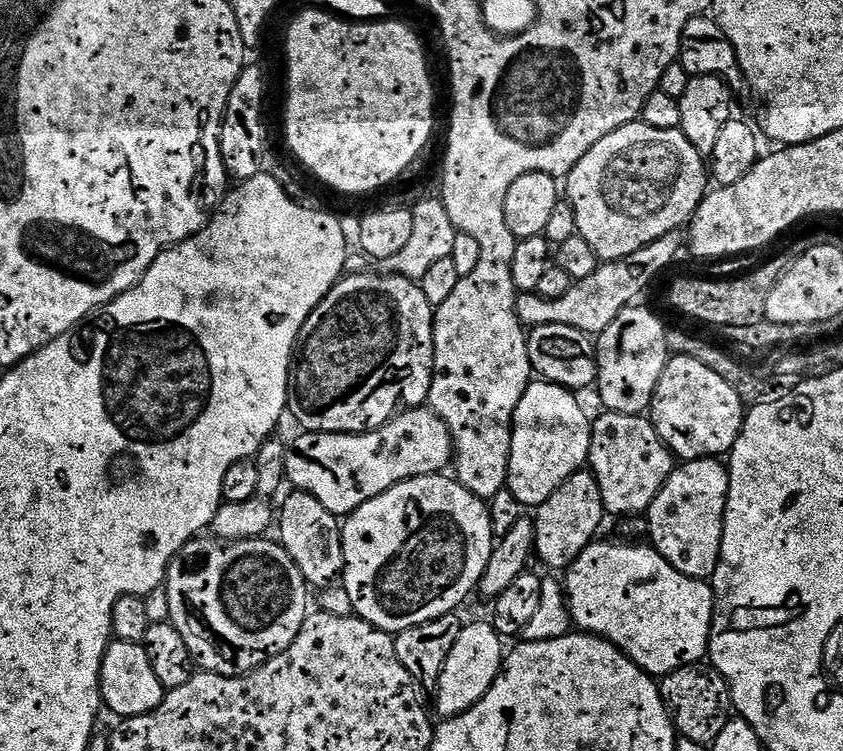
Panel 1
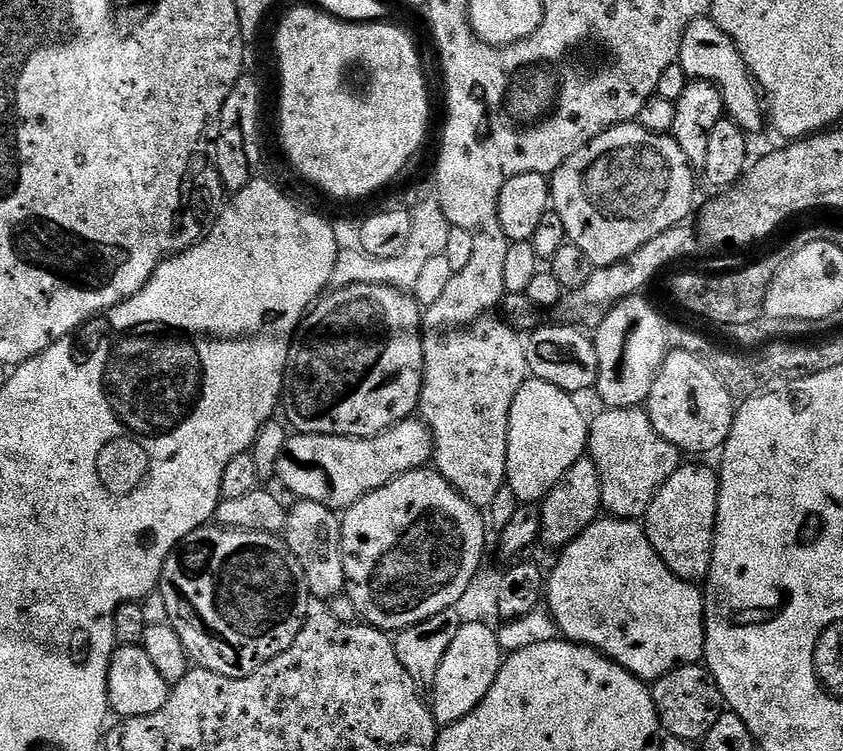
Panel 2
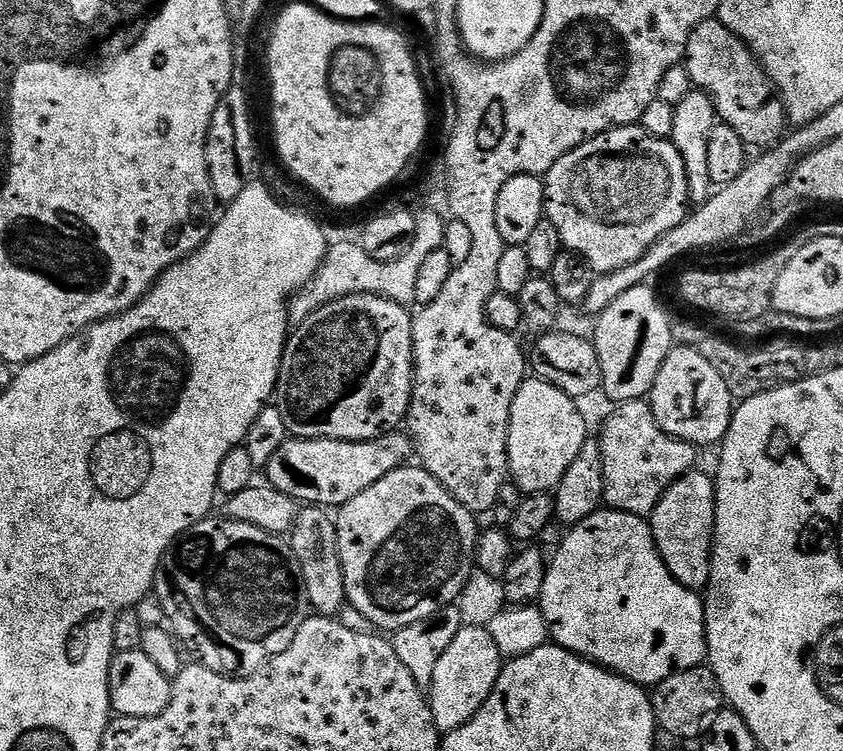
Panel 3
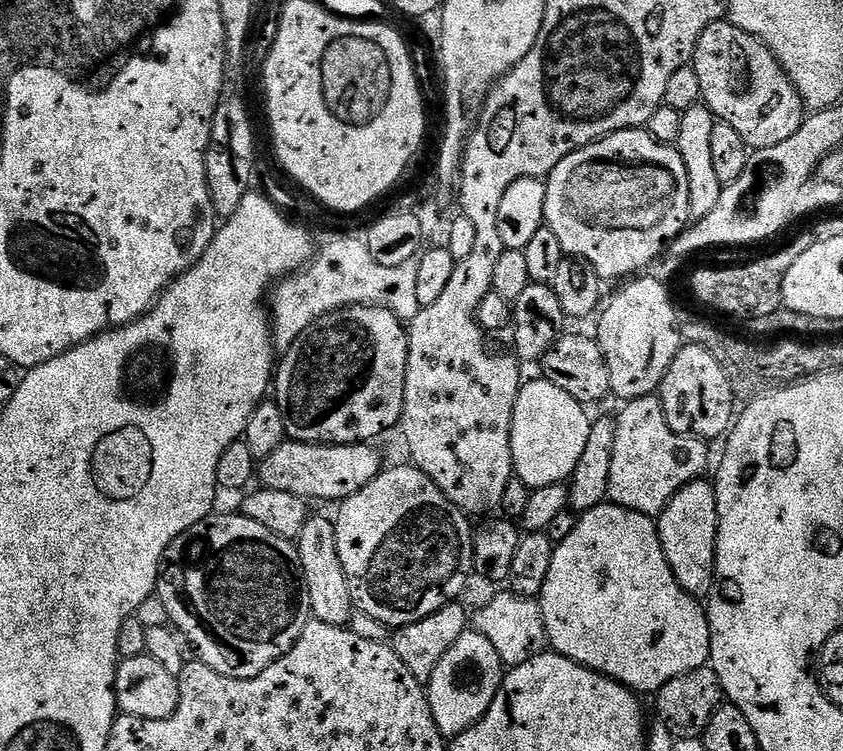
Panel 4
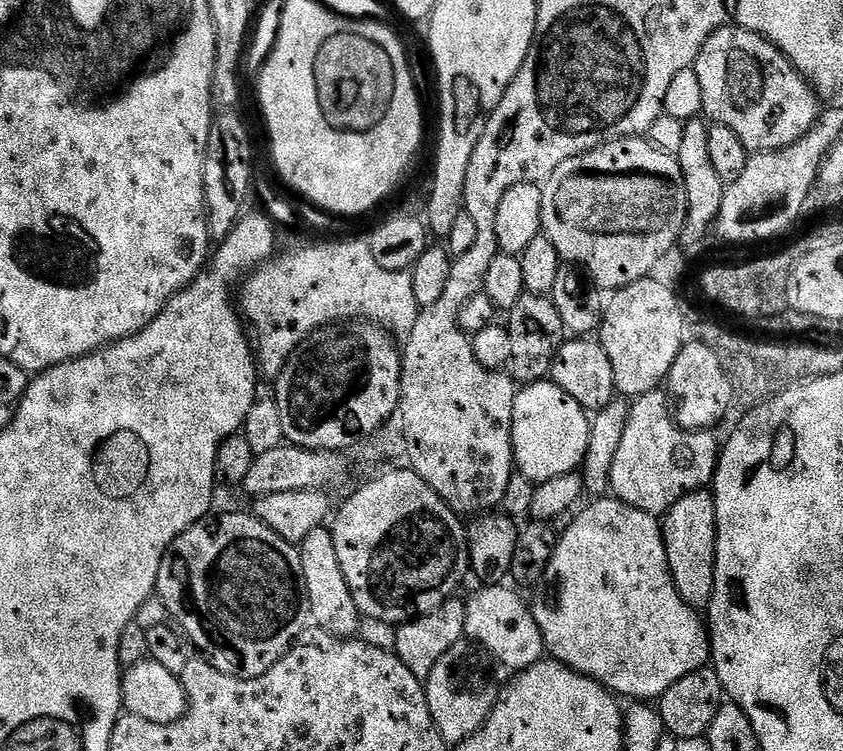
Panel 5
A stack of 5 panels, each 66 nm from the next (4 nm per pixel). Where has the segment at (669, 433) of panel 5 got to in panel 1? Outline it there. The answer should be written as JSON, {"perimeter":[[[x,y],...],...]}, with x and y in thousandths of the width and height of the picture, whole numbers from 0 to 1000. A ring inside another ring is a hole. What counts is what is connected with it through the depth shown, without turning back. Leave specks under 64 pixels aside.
{"perimeter":[[[713,547],[713,554],[701,561],[702,582],[698,599],[696,622],[700,625],[707,646],[712,654],[712,662],[716,670],[718,683],[731,687],[754,687],[767,683],[769,675],[776,668],[783,648],[792,639],[792,632],[800,622],[797,602],[785,589],[783,579],[778,577],[778,569],[773,566],[767,553],[749,554],[747,551],[733,551],[732,549]]]}

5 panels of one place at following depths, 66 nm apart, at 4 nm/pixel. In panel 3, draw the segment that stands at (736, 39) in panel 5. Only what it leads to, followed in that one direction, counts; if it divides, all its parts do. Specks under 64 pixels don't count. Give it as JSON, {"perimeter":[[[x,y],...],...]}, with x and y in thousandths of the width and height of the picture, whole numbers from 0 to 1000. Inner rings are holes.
{"perimeter":[[[854,25],[834,27],[823,39],[809,85],[815,91],[822,113],[847,136],[853,164],[872,173],[884,192],[906,200],[931,180],[930,137],[918,121],[915,104],[902,89],[897,73],[873,47],[861,40]]]}

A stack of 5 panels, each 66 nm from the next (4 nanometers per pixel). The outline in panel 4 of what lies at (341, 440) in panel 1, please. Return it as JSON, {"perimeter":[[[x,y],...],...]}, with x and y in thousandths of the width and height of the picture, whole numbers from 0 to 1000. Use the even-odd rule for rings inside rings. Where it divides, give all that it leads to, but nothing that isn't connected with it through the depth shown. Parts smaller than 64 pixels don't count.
{"perimeter":[[[343,585],[325,605],[307,614],[306,639],[312,648],[320,652],[335,652],[350,660],[357,660],[363,668],[370,666],[414,666],[425,652],[429,652],[444,635],[451,632],[453,619],[451,607],[441,598],[440,590],[434,591],[357,591],[353,586]]]}

